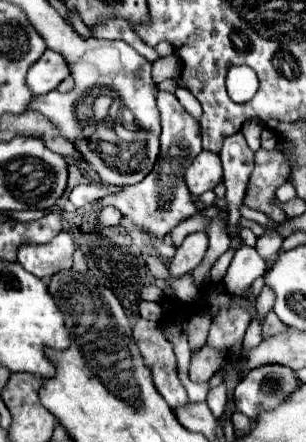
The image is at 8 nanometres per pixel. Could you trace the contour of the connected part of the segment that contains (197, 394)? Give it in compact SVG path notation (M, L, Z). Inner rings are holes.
M184 372L180 374L180 382L182 382L182 386L186 388L186 392L188 392L188 396L190 396L190 402L204 402L204 400L206 400L206 394L208 394L208 384L206 384L206 382L204 382L204 384L194 384L194 382L190 382L190 380L186 378Z

